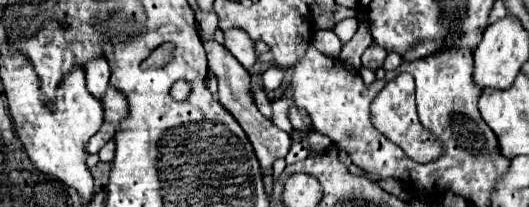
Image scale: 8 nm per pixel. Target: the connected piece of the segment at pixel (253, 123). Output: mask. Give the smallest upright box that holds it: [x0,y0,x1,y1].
[204,41,290,169]

